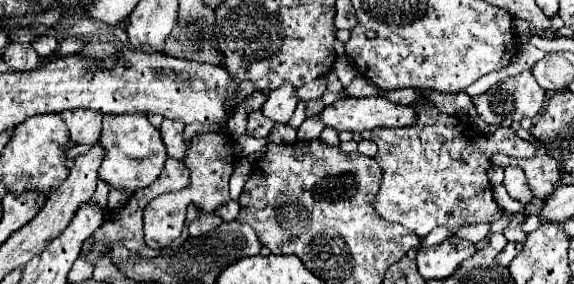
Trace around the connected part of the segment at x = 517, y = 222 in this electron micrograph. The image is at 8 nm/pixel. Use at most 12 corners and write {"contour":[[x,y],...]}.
{"contour":[[515,214],[505,228],[507,240],[527,240],[527,232],[521,228],[525,216]]}

